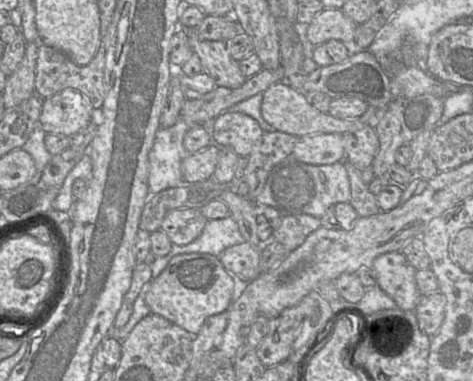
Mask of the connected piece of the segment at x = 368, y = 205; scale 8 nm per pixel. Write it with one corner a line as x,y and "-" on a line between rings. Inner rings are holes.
346,159
342,162
344,162
350,181
349,203
351,206
359,217
369,217
378,214
381,209
376,201
376,196
369,191
368,185
363,182
361,170

